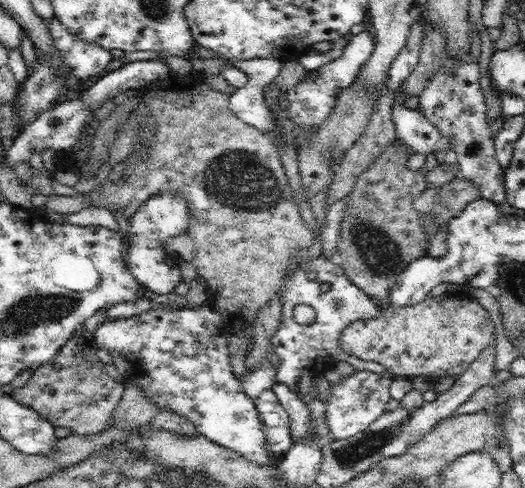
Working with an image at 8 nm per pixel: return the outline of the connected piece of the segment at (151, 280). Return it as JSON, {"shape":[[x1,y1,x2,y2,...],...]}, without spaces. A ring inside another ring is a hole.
{"shape":[[162,193,152,196,149,200,145,200,145,204,141,204,137,208,137,212,128,220,130,235,126,235,123,242,129,242,127,264,131,274,139,285,154,294,173,292,177,288,176,286,182,282,181,273,179,273,181,258,167,252,164,244,179,233,188,231,190,214,184,196,179,196,176,193]]}

